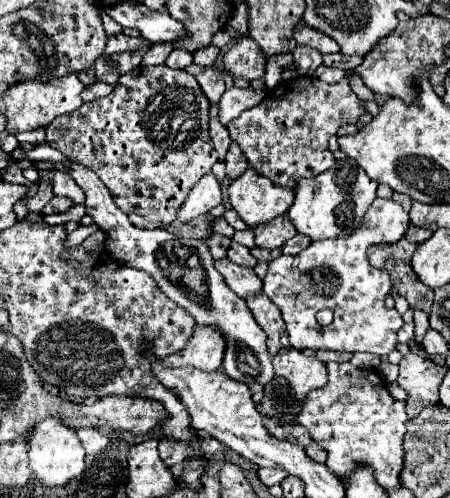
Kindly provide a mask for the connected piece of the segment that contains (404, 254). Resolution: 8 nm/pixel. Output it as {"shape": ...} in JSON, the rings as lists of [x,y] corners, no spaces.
{"shape":[[[410,226],[406,238],[396,242],[394,246],[374,246],[372,250],[368,250],[370,264],[390,274],[394,290],[408,300],[410,308],[420,308],[424,312],[430,312],[434,290],[420,282],[418,274],[412,268],[412,254],[430,236],[430,230]]]}

